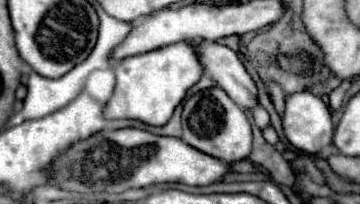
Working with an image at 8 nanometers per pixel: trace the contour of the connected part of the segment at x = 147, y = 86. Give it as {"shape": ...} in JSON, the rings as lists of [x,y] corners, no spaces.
{"shape":[[[181,42],[121,60],[115,66],[115,76],[117,84],[113,96],[105,104],[105,118],[129,118],[149,126],[165,126],[173,110],[185,98],[185,92],[201,78],[201,64],[197,64],[197,56],[193,56],[193,44]]]}

